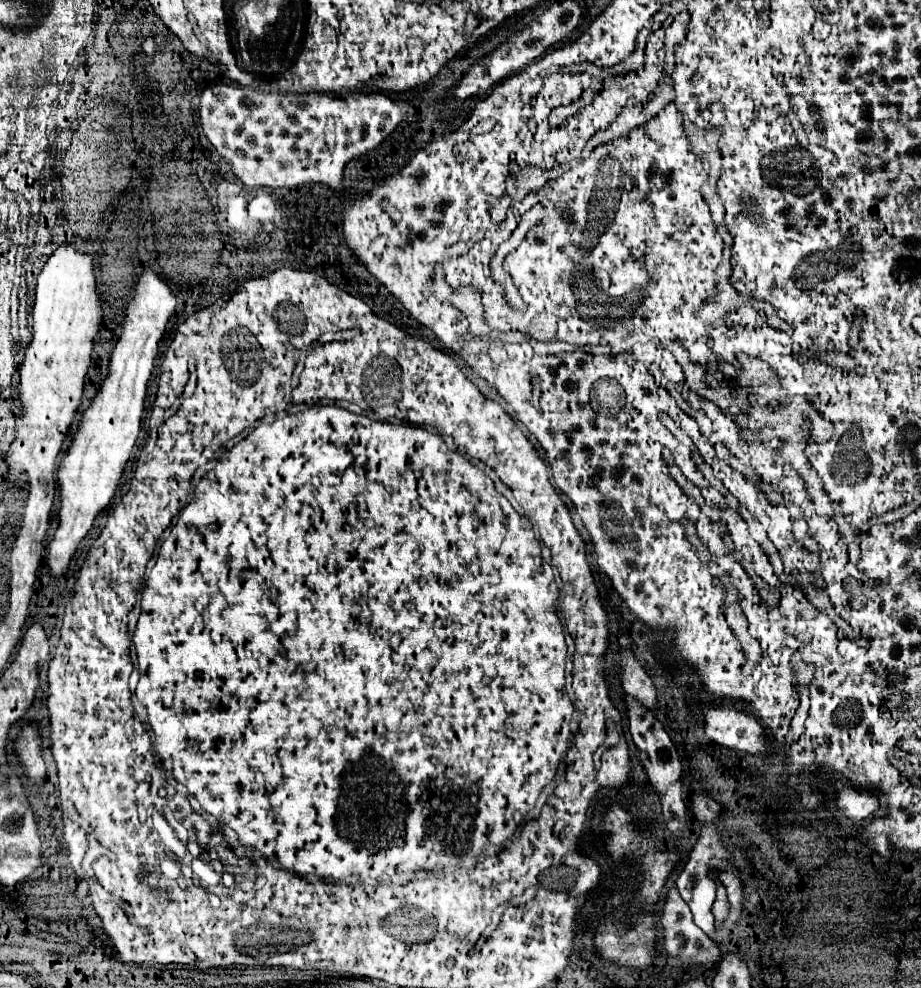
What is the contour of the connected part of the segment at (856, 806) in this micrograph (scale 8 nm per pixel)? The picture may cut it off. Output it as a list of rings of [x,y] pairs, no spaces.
[[[836,783],[836,791],[838,791],[838,807],[844,809],[844,815],[848,819],[860,821],[864,817],[870,817],[878,809],[878,799],[868,793],[854,791],[852,787],[840,783]]]

